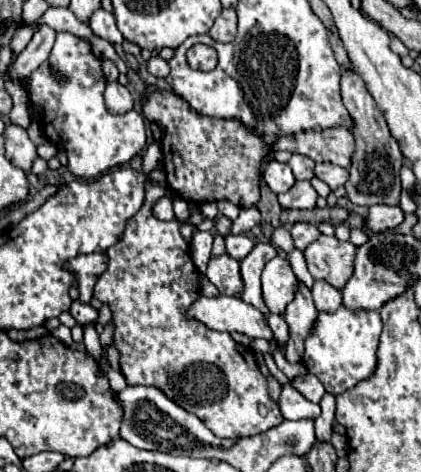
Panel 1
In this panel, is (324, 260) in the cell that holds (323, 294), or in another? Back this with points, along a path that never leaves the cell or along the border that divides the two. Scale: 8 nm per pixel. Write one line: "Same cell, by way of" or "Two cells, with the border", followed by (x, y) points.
Two cells, with the border (315, 280), (327, 281), (328, 283), (330, 283), (330, 285), (332, 285), (332, 287), (341, 290)

